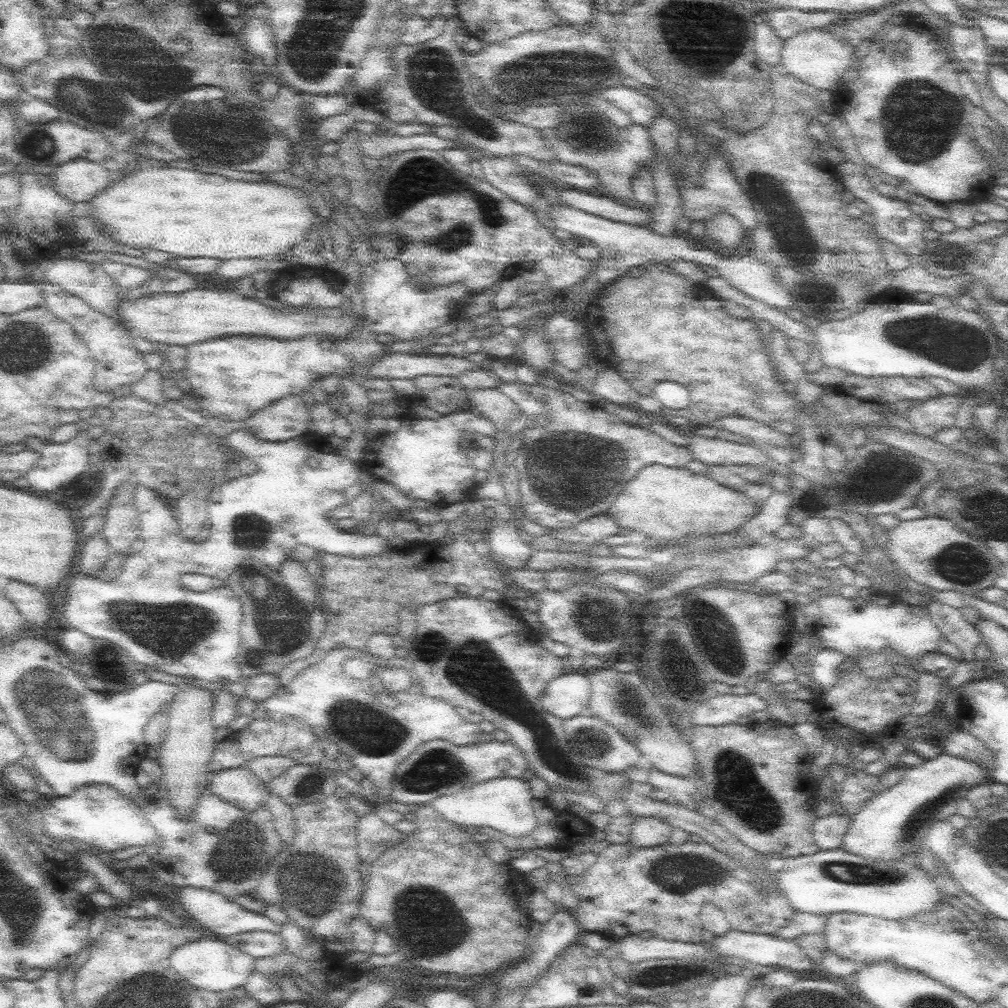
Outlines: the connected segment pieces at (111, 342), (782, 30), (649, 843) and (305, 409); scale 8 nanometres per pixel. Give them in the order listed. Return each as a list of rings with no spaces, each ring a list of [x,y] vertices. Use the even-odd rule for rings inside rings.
[[[44,278],[35,283],[42,288],[45,304],[50,312],[70,324],[94,355],[94,384],[100,392],[114,393],[121,387],[136,384],[149,371],[142,353],[134,345],[134,335],[122,323],[98,312],[78,296],[64,292]]]
[[[784,8],[774,10],[770,14],[770,27],[782,40],[788,40],[800,32],[808,31],[810,28],[824,28],[838,20],[838,16],[845,16],[836,12],[816,11],[808,12],[800,8]]]
[[[653,816],[635,818],[629,842],[636,848],[650,848],[669,842],[673,826]]]
[[[291,394],[255,412],[245,421],[245,430],[258,438],[280,442],[302,436],[309,431],[309,405],[300,394]]]

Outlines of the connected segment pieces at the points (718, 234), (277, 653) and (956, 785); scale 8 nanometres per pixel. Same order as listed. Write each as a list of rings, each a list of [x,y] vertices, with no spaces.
[[[722,211],[706,221],[706,234],[721,246],[721,252],[727,255],[739,252],[740,242],[749,234],[736,216]]]
[[[249,558],[234,572],[234,576],[229,577],[228,584],[242,604],[241,647],[238,653],[242,676],[252,678],[262,673],[278,674],[294,660],[306,659],[314,652],[327,625],[323,610],[319,604],[300,602],[285,585],[280,571],[276,572],[261,560]]]
[[[946,752],[939,754],[937,758],[926,759],[918,766],[909,768],[903,777],[895,785],[891,785],[884,792],[868,799],[864,806],[853,816],[853,821],[845,832],[842,847],[854,854],[873,858],[874,860],[900,860],[904,855],[918,857],[918,853],[924,846],[924,840],[930,827],[936,822],[948,819],[956,813],[958,803],[967,798],[968,791],[977,784],[992,780],[993,770],[972,763],[966,759],[952,757]]]

